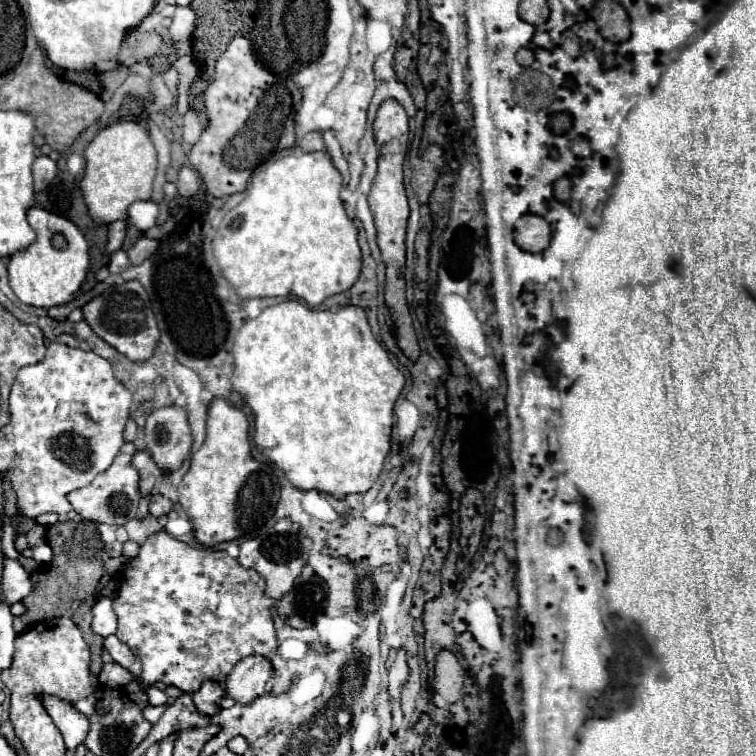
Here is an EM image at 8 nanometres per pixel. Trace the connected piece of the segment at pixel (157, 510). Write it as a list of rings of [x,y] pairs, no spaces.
[[[154,495],[154,497],[150,499],[150,505],[148,505],[150,515],[154,515],[154,517],[162,517],[162,515],[166,515],[170,509],[172,509],[172,503],[170,503],[166,497],[162,497],[162,495]]]

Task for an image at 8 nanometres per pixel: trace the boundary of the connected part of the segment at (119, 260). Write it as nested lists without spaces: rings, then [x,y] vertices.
[[[120,249],[120,251],[112,253],[110,263],[108,263],[108,269],[110,269],[110,273],[122,273],[122,271],[124,271],[128,265],[130,265],[128,255],[126,255],[126,253]]]

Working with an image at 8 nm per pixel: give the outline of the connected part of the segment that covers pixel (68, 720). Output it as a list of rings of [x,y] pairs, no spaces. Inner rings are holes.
[[[44,699],[44,707],[48,707],[48,713],[52,715],[56,727],[60,727],[66,747],[74,753],[76,747],[84,743],[90,731],[88,719],[82,713],[78,713],[74,707],[68,707],[60,699]]]

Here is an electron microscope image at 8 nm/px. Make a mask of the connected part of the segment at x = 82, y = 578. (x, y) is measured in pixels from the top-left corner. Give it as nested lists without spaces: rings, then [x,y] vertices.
[[[58,521],[48,527],[46,531],[46,543],[52,549],[52,561],[48,565],[48,571],[36,571],[32,573],[34,589],[28,597],[22,599],[26,613],[22,615],[24,623],[34,625],[40,619],[50,617],[70,617],[80,625],[86,633],[86,637],[92,637],[94,641],[88,641],[92,649],[92,665],[90,669],[98,675],[102,669],[102,637],[92,633],[90,629],[90,609],[96,601],[94,591],[98,587],[98,581],[104,573],[102,569],[102,539],[96,529],[96,523],[92,521]]]

